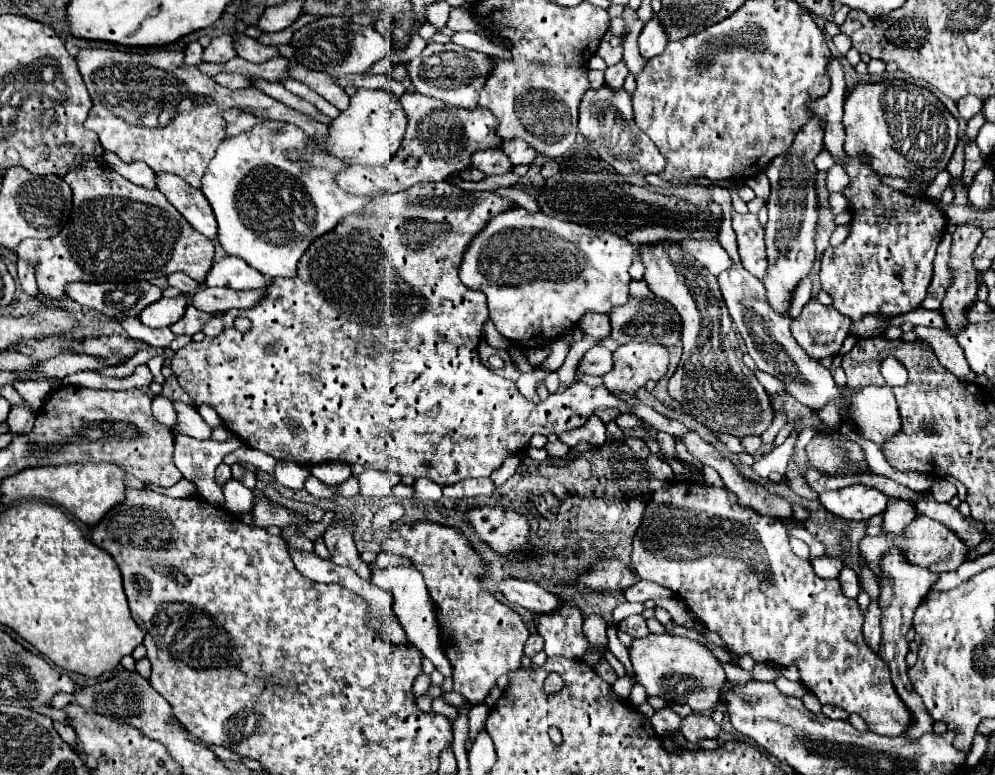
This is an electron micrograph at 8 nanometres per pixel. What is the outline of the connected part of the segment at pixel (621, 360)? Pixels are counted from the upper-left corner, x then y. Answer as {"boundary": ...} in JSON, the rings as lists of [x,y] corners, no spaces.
{"boundary":[[[630,342],[614,351],[614,369],[604,375],[610,391],[636,393],[650,379],[662,379],[668,371],[668,348],[660,344]]]}

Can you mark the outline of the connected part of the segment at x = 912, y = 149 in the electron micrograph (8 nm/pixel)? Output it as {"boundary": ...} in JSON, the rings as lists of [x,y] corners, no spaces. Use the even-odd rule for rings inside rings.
{"boundary":[[[884,79],[880,83],[858,81],[846,95],[842,125],[846,131],[844,151],[848,155],[864,153],[870,157],[874,171],[890,177],[910,177],[906,169],[920,169],[920,179],[934,179],[948,165],[958,141],[958,121],[944,107],[944,103],[932,91],[902,79]]]}

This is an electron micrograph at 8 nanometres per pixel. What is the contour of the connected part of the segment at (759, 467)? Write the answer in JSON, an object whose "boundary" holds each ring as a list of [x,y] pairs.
{"boundary":[[[790,435],[780,447],[776,447],[772,453],[760,457],[752,469],[758,477],[766,479],[770,473],[780,473],[782,477],[786,475],[786,469],[788,469],[788,461],[790,461],[790,455],[794,451],[794,445],[796,445],[796,435]]]}

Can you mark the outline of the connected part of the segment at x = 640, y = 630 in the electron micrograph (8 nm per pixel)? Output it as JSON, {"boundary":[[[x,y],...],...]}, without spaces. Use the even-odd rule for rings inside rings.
{"boundary":[[[632,615],[626,617],[618,623],[618,629],[628,633],[630,637],[646,637],[648,635],[648,627],[646,627],[646,619],[642,615]]]}

